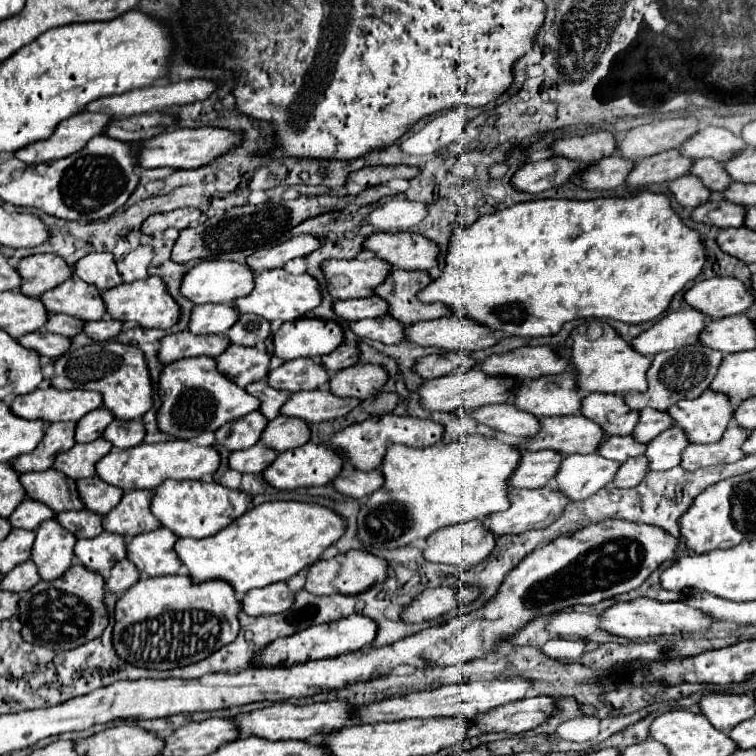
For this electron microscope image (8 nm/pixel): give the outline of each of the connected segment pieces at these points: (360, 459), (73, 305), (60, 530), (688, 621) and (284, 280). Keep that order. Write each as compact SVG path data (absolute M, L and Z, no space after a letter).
M384 414L376 418L368 418L360 424L352 424L330 440L330 444L344 452L346 462L352 464L358 470L374 470L380 468L380 462L384 462L386 450L390 444L406 444L406 446L434 446L442 440L444 426L434 420L422 420L416 416L396 416L396 414Z
M70 278L64 284L48 290L42 296L42 302L52 314L68 314L80 320L100 320L106 314L106 306L100 290L86 284L80 278Z
M56 520L42 522L36 530L36 542L32 546L32 560L38 566L42 580L60 578L74 560L76 538Z
M636 598L632 602L616 602L614 606L606 608L600 614L600 630L628 638L628 640L646 640L646 638L658 638L662 634L684 634L694 632L698 628L708 628L712 622L704 618L704 614L696 614L690 606L684 606L682 602L658 602L650 598Z
M280 268L280 270L266 270L264 274L258 274L252 294L238 298L236 308L240 314L252 312L266 320L296 320L296 318L312 312L316 306L320 306L320 302L322 302L320 284L314 276L310 276L306 272L290 274L284 268Z

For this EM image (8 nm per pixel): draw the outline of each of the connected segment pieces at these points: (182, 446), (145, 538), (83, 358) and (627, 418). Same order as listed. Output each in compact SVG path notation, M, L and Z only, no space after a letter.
M166 440L156 444L138 444L134 448L118 450L112 448L98 464L96 472L98 476L114 486L120 486L122 490L156 490L164 480L200 480L204 476L212 476L220 466L220 454L214 446L202 448L188 440Z
M168 528L138 534L128 542L128 560L136 564L142 576L178 574L182 562L174 550L178 536Z
M94 342L90 346L60 356L54 362L52 386L60 390L98 390L104 396L104 408L112 410L118 420L142 418L154 404L152 378L144 352L136 346L126 346L118 342Z
M602 392L586 394L580 412L586 418L600 424L608 436L632 434L640 418L640 412L628 410L620 394L602 394Z

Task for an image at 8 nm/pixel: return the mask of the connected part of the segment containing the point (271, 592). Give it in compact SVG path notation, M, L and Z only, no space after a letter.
M276 582L260 590L250 590L242 598L242 610L250 616L280 614L280 612L286 612L294 604L294 598L296 594L288 588L286 582Z

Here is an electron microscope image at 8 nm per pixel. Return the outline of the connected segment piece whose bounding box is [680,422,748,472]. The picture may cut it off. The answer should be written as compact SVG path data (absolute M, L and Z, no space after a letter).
M732 422L728 426L724 438L716 444L690 444L684 450L682 464L684 470L698 470L712 464L730 464L742 460L746 454L742 450L742 444L748 440L748 432Z

